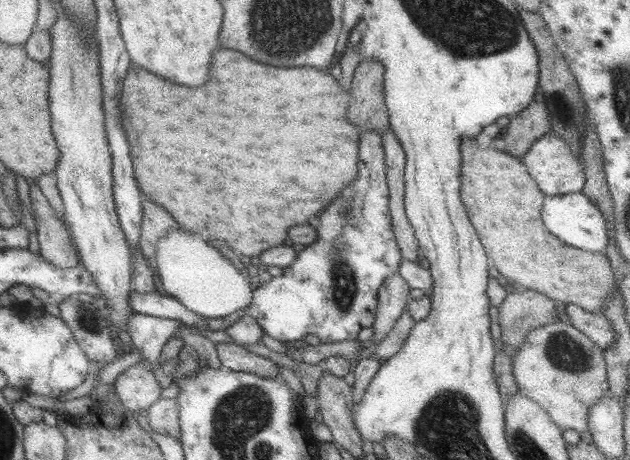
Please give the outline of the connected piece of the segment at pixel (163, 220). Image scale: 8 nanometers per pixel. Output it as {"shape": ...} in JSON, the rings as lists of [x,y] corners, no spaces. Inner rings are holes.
{"shape":[[[143,196],[143,223],[139,248],[145,257],[146,264],[154,271],[155,290],[166,295],[162,279],[160,278],[157,261],[157,244],[171,232],[178,230],[178,222],[150,198]]]}

